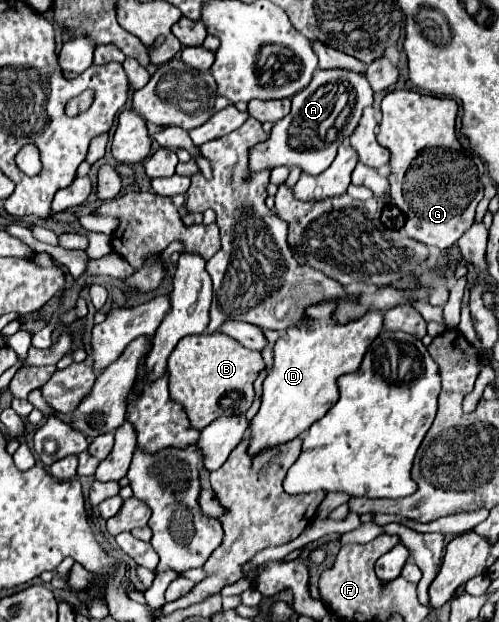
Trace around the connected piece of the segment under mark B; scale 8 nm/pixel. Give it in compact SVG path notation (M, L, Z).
M201 333L201 335L187 335L177 343L175 351L169 357L167 369L171 373L169 377L171 399L185 407L191 425L201 431L221 415L245 415L245 411L253 405L253 399L255 399L253 383L257 375L265 369L265 363L261 359L261 351L245 349L239 341L223 333Z

